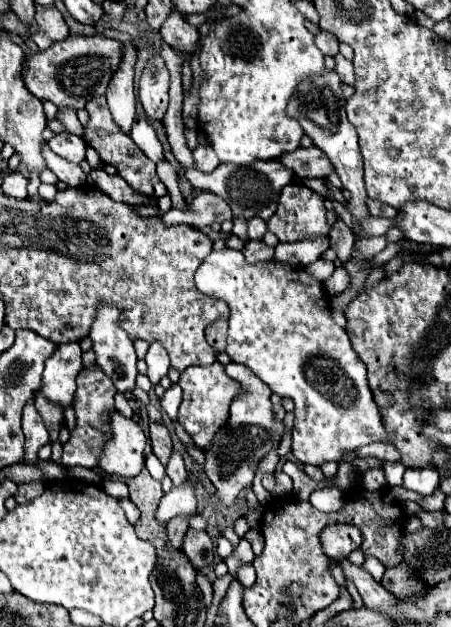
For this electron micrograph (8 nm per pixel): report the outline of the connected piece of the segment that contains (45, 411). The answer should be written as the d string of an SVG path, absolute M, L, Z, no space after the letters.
M41 392L35 396L35 408L37 408L39 416L43 418L43 424L45 424L45 428L51 434L49 442L53 444L57 440L57 436L59 436L61 426L63 426L63 412L61 412L61 408L57 408L57 404L45 402Z

